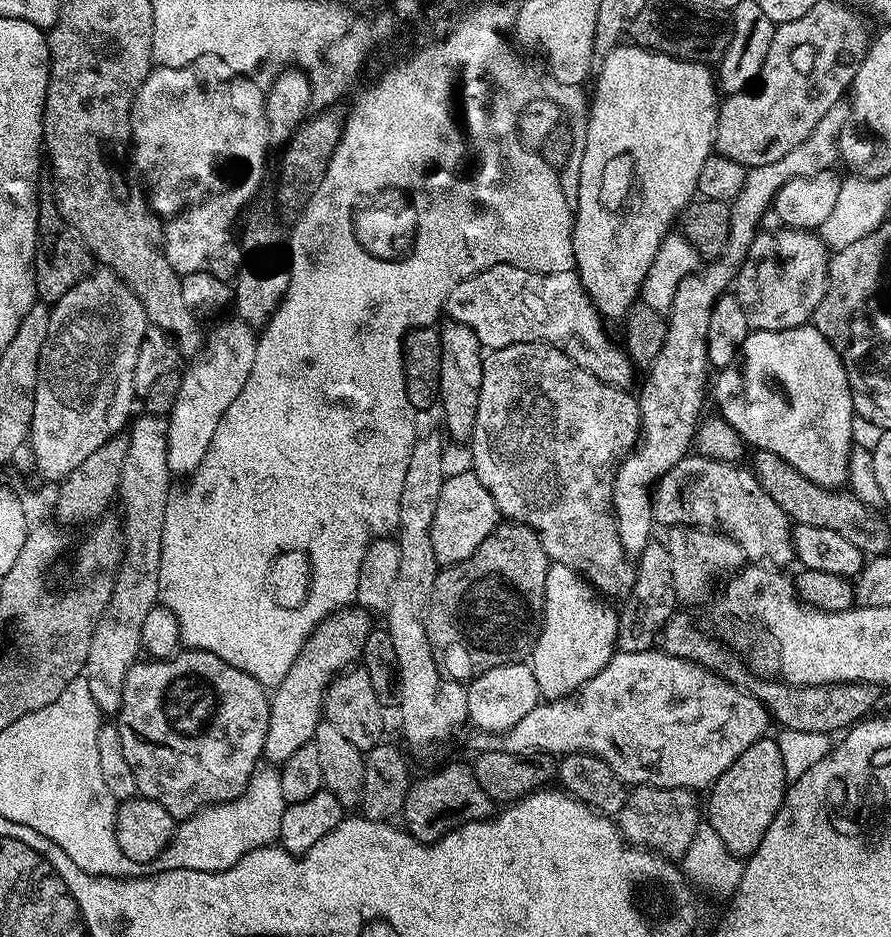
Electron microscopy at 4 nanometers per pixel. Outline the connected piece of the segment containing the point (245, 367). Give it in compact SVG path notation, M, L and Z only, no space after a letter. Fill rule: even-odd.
M231 319L222 321L212 333L205 335L202 351L189 363L193 364L188 369L183 369L178 398L166 417L166 458L172 474L190 474L200 465L222 414L226 414L230 402L238 398L242 386L246 386L246 378L250 378L258 336L245 320Z

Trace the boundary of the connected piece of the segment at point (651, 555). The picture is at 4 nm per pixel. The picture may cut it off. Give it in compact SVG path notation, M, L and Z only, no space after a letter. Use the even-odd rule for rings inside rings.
M649 542L638 554L634 571L636 580L632 590L623 601L624 609L619 609L616 646L622 652L650 652L657 647L660 634L668 624L673 612L677 611L678 601L674 594L674 570L670 567L670 550L667 543Z

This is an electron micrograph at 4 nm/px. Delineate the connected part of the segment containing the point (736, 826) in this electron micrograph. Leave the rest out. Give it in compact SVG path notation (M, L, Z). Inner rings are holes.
M765 738L754 742L750 750L743 752L740 757L718 777L716 783L711 785L706 800L706 822L714 828L715 833L722 838L726 849L739 858L753 856L766 834L770 830L770 822L774 822L774 814L782 806L784 796L788 792L789 780L786 778L786 769L782 766L782 750L778 750L775 738Z

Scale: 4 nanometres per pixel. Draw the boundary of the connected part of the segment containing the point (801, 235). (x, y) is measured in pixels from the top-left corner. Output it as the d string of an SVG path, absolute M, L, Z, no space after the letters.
M787 226L777 227L777 232L761 231L750 246L747 259L740 265L734 281L734 295L746 314L749 329L790 330L809 323L828 289L828 262L830 249L824 245L819 235L812 230L801 230Z

